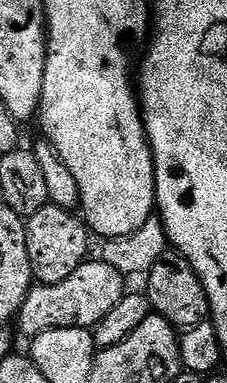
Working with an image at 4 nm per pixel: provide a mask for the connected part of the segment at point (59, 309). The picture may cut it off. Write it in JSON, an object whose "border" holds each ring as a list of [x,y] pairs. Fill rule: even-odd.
{"border":[[[102,258],[88,259],[77,270],[73,270],[73,274],[69,274],[69,278],[65,278],[65,282],[57,282],[56,284],[36,283],[21,306],[17,325],[19,324],[20,330],[27,335],[27,338],[33,338],[45,330],[53,330],[54,328],[94,329],[95,324],[101,322],[101,318],[105,318],[105,314],[109,314],[109,310],[113,310],[113,306],[117,306],[117,302],[121,302],[121,298],[125,294],[123,284],[125,284],[124,276],[117,270],[113,270],[113,266],[106,264]]]}

